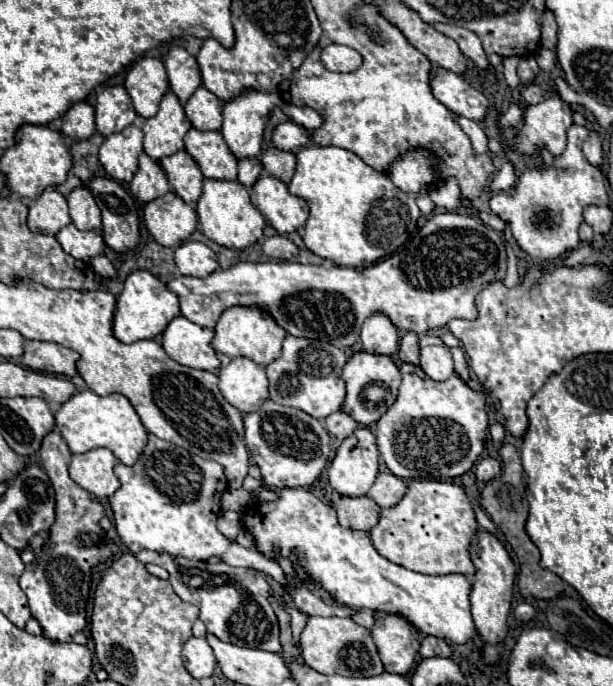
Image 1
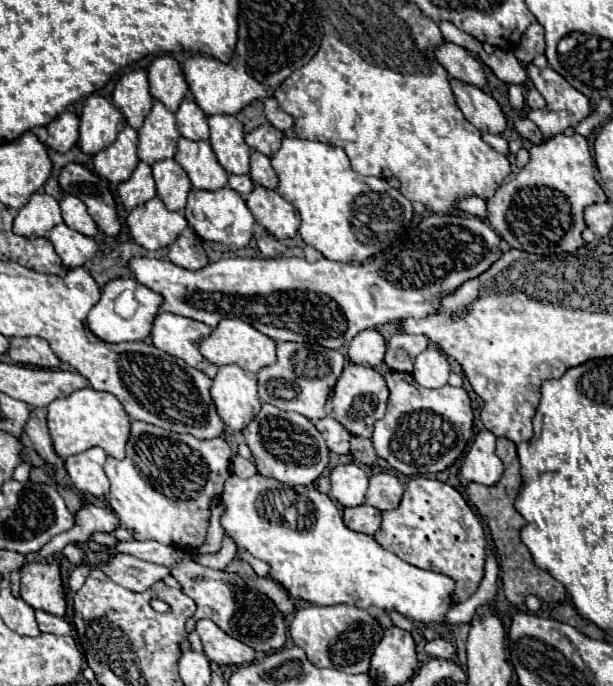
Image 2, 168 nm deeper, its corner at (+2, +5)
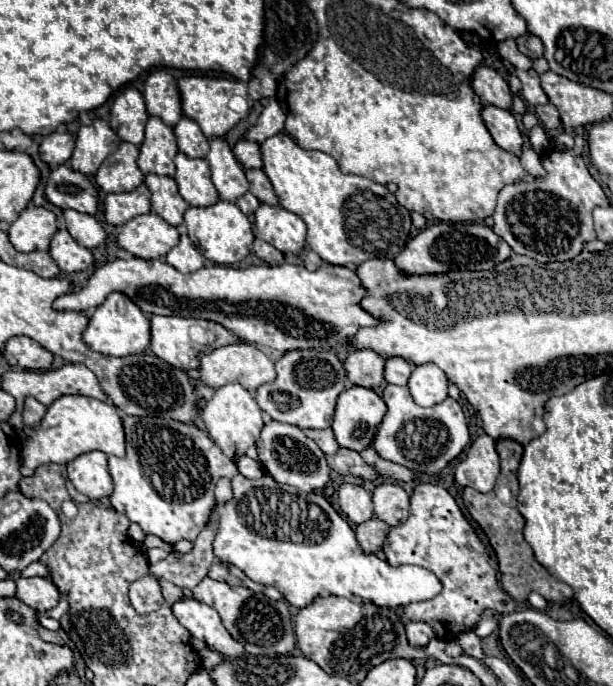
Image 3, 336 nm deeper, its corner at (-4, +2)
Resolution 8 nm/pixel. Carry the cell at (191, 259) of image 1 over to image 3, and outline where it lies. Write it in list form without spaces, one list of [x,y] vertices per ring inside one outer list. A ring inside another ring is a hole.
[[[184,223],[178,227],[180,231],[180,243],[176,247],[172,247],[172,251],[166,255],[166,261],[176,267],[180,273],[192,273],[204,267],[204,255],[200,253],[200,249],[194,245],[194,241],[190,241]]]

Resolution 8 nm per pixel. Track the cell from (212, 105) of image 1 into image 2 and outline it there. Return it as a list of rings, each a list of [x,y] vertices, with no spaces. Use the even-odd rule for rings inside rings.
[[[190,94],[182,100],[176,112],[176,128],[180,136],[188,140],[208,140],[208,118],[200,110],[200,106],[192,102]]]

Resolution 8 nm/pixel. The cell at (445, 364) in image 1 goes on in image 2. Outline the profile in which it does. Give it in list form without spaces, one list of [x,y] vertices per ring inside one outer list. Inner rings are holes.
[[[430,346],[428,350],[424,350],[416,358],[414,370],[412,370],[412,378],[422,388],[430,388],[430,390],[446,386],[448,374],[450,374],[450,364],[444,358],[444,354],[440,354],[440,350],[436,350],[436,346]]]

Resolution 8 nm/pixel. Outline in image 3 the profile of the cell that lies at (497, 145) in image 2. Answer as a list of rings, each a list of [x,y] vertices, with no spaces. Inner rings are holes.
[[[522,145],[522,153],[520,153],[520,163],[524,169],[528,169],[528,175],[532,177],[540,177],[544,175],[544,167],[540,165],[540,155],[534,153],[528,145]]]

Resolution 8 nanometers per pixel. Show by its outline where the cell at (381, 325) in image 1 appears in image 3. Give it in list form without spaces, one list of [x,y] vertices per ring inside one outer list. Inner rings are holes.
[[[352,349],[344,361],[350,383],[378,389],[384,379],[384,363],[386,359],[374,349]]]

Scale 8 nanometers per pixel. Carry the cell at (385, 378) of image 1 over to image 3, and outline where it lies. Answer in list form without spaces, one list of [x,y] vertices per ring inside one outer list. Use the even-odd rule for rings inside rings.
[[[352,385],[344,389],[336,403],[332,431],[346,449],[368,447],[386,415],[386,403],[374,389]]]

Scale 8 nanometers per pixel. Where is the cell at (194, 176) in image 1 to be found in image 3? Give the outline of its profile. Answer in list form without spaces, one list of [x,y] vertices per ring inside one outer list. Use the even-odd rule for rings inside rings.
[[[150,173],[146,175],[144,181],[152,193],[152,211],[158,213],[170,225],[180,225],[188,205],[184,197],[178,193],[178,185],[174,177],[162,177]]]

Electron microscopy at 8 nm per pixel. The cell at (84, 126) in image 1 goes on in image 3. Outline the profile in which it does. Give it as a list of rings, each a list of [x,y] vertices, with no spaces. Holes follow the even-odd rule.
[[[50,133],[40,145],[40,157],[52,169],[68,163],[70,153],[74,151],[74,137],[70,133]]]

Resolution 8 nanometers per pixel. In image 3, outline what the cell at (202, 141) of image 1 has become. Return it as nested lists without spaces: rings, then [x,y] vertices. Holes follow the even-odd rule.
[[[178,153],[176,159],[176,183],[180,189],[180,195],[190,205],[214,205],[220,197],[214,189],[214,183],[210,181],[210,165],[206,165],[206,159],[192,159],[186,157],[186,153]]]

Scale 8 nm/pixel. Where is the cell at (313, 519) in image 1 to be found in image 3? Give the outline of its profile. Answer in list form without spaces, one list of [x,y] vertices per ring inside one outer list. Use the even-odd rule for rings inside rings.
[[[268,473],[260,479],[248,479],[236,475],[232,479],[234,497],[218,507],[220,527],[214,539],[214,555],[220,561],[230,561],[240,567],[246,577],[262,585],[274,585],[292,607],[306,607],[314,603],[316,597],[350,597],[350,593],[362,601],[370,601],[378,607],[406,607],[410,603],[428,601],[442,591],[438,577],[416,565],[390,565],[386,559],[380,559],[376,553],[366,553],[360,549],[350,523],[338,515],[338,511],[326,501],[322,493],[304,493],[296,487],[282,485],[274,481]]]

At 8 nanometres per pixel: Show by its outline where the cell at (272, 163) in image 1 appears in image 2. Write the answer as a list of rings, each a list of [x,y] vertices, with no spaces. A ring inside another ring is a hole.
[[[250,154],[250,178],[254,184],[264,186],[264,188],[276,188],[278,186],[278,178],[270,166],[270,158],[264,154]]]

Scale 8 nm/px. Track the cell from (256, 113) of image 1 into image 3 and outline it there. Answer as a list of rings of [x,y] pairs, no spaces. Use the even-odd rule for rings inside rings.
[[[214,137],[210,141],[210,153],[206,155],[206,159],[210,163],[212,181],[220,193],[220,199],[236,201],[248,191],[244,167],[234,157],[226,137]]]

